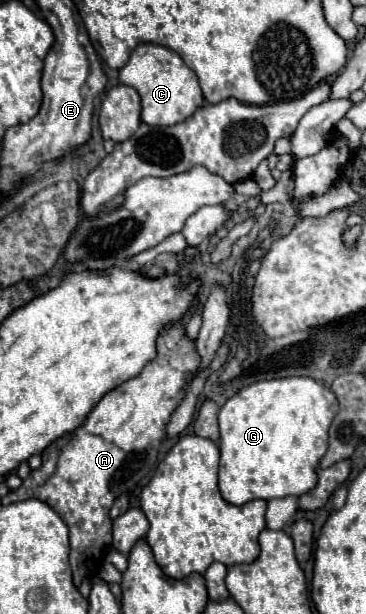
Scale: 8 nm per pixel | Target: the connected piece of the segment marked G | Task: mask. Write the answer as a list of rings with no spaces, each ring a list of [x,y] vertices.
[[[277,378],[255,382],[225,402],[219,410],[219,490],[225,502],[241,506],[251,500],[301,496],[315,488],[317,468],[327,452],[327,432],[339,406],[335,394],[311,378]]]

